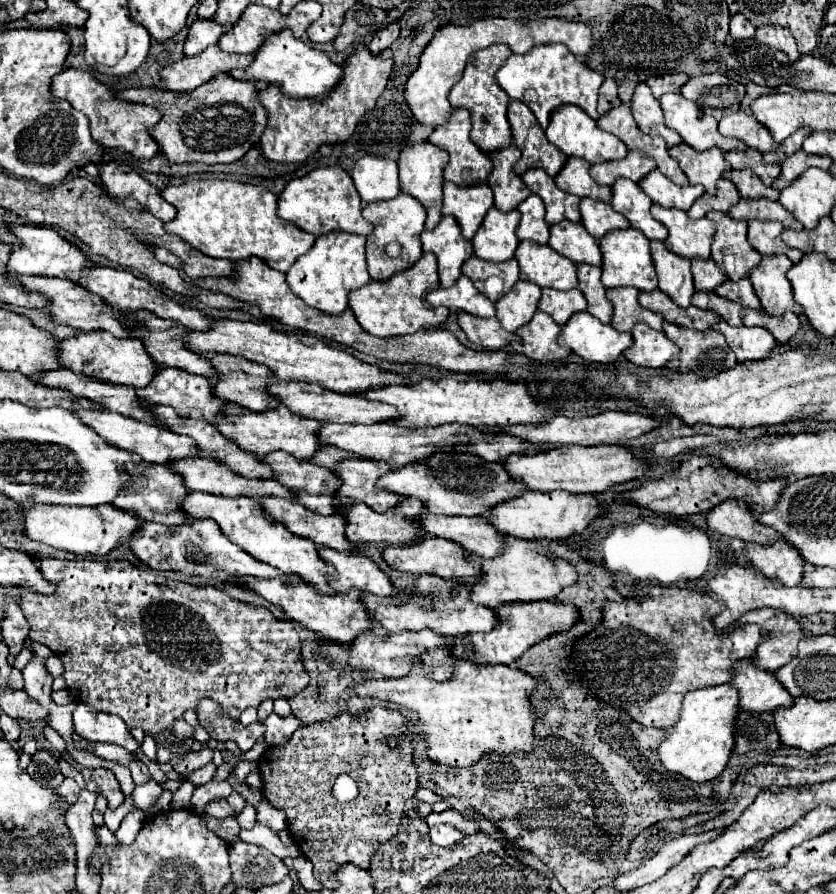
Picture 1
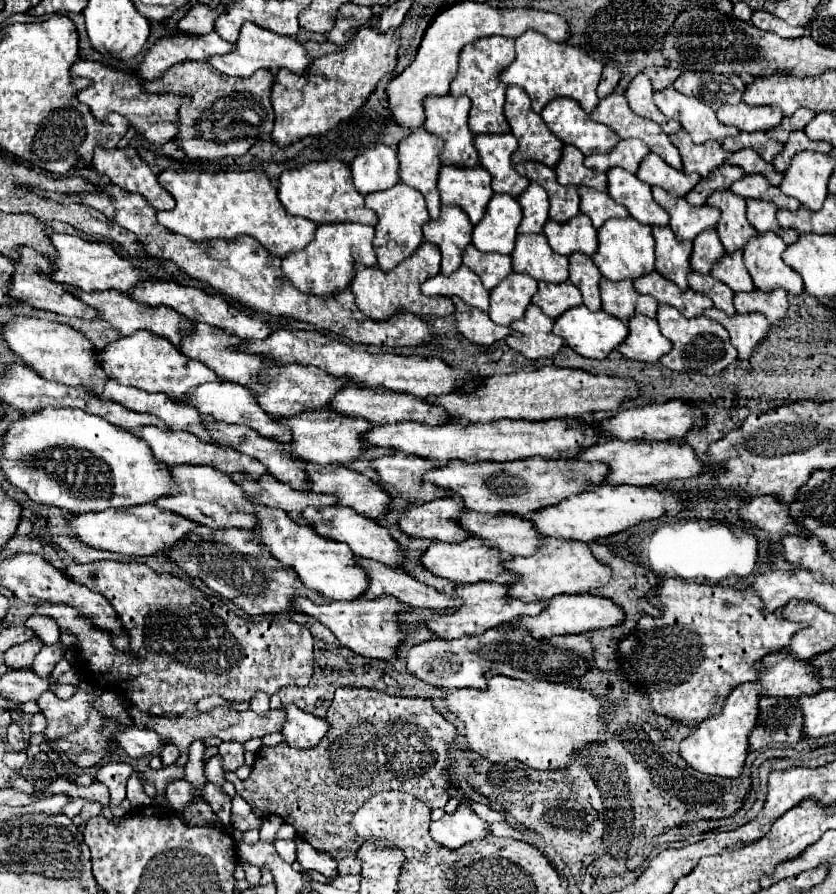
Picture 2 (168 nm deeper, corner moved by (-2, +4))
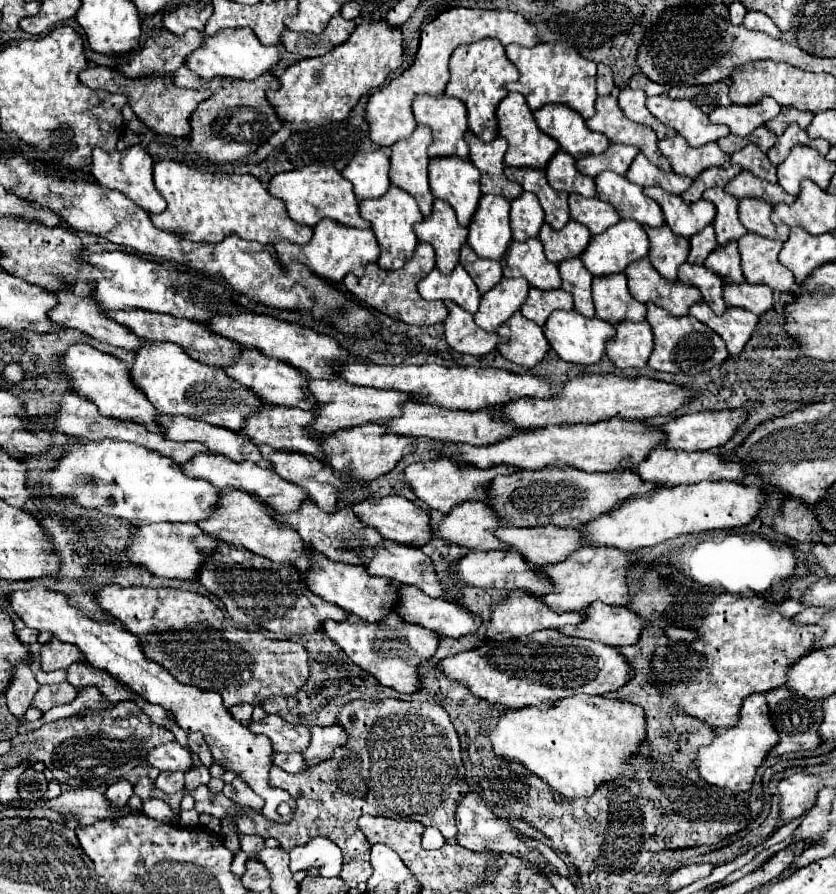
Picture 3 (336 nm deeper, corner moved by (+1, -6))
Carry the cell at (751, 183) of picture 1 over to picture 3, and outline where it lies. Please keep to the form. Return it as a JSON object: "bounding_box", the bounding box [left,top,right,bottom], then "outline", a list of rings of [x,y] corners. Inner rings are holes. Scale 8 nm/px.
{"bounding_box":[731,144,777,182],"outline":[[[749,144],[743,150],[737,150],[731,156],[733,164],[739,164],[743,170],[751,170],[755,176],[765,178],[769,182],[777,182],[777,168],[771,164],[771,160],[767,158],[767,154],[761,152],[759,146]]]}

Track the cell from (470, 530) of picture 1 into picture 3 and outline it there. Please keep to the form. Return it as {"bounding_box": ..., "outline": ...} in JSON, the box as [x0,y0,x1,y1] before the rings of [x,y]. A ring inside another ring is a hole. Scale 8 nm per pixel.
{"bounding_box":[495,528,583,568],"outline":[[[499,528],[495,536],[521,552],[531,568],[565,562],[575,550],[583,548],[583,536],[575,528]]]}

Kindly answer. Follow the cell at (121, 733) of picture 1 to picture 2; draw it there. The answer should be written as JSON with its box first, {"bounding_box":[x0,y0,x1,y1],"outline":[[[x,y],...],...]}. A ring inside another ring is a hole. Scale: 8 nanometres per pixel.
{"bounding_box":[114,726,164,758],"outline":[[[120,726],[114,740],[126,750],[128,756],[140,758],[146,754],[156,754],[164,740],[154,730],[140,730],[136,726]]]}

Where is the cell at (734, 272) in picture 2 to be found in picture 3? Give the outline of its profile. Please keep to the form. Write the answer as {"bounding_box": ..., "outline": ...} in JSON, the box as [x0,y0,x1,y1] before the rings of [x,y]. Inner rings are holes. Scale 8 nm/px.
{"bounding_box":[705,242,743,282],"outline":[[[727,242],[725,246],[717,246],[705,260],[705,266],[713,272],[717,272],[725,280],[733,282],[743,282],[743,272],[741,272],[741,258],[737,252],[737,242]]]}

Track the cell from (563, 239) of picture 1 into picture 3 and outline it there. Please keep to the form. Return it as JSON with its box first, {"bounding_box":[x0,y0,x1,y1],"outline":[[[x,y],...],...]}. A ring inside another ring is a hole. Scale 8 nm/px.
{"bounding_box":[539,220,591,264],"outline":[[[569,220],[567,226],[561,230],[553,230],[549,224],[543,224],[539,240],[543,242],[545,256],[549,258],[549,262],[559,264],[561,260],[581,256],[581,252],[587,248],[591,240],[591,232],[587,230],[587,226]]]}

